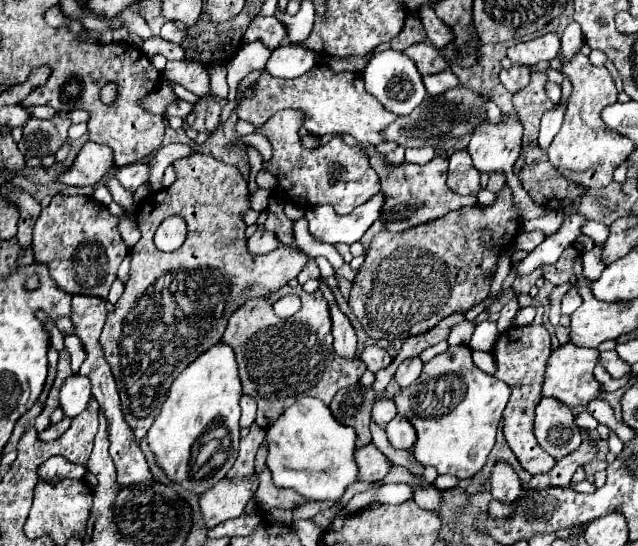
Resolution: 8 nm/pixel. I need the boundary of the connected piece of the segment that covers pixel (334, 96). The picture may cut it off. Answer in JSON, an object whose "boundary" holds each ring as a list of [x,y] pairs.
{"boundary":[[[316,65],[308,73],[296,79],[276,79],[264,75],[262,81],[264,91],[252,91],[248,99],[238,105],[236,113],[240,119],[262,127],[276,111],[280,109],[300,109],[304,111],[304,129],[312,133],[348,133],[364,143],[382,143],[380,131],[396,119],[396,115],[388,115],[368,91],[364,91],[364,83],[358,73],[336,73],[326,65]]]}

